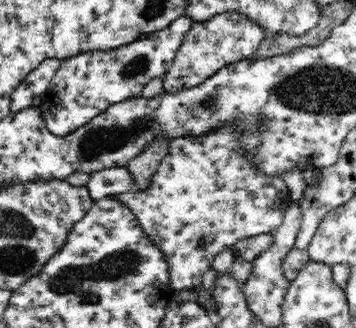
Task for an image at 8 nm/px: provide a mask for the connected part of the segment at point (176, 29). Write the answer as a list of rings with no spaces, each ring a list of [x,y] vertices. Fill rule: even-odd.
[[[182,16],[174,19],[166,29],[147,33],[118,49],[88,51],[64,59],[52,77],[49,90],[39,96],[41,105],[38,108],[50,133],[66,137],[114,103],[140,96],[151,79],[164,76],[171,68],[193,22],[188,16]]]

